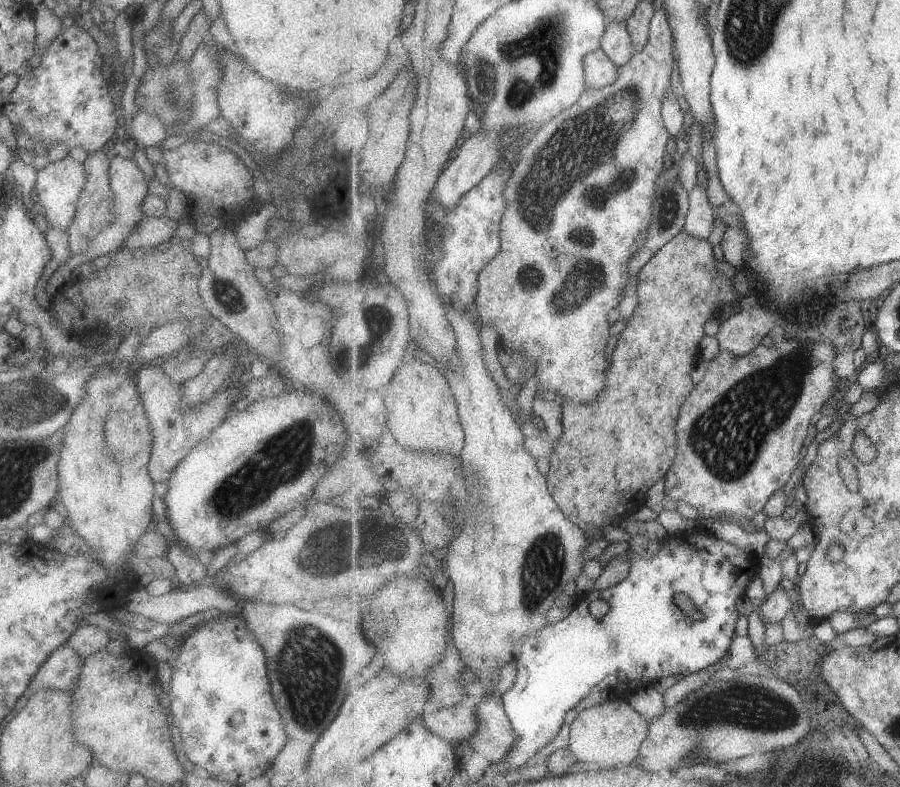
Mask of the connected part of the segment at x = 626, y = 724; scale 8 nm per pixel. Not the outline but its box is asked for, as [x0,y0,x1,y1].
[568,699,650,769]

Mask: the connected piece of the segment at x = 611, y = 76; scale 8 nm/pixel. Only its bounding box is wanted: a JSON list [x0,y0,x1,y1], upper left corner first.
[584,48,619,89]

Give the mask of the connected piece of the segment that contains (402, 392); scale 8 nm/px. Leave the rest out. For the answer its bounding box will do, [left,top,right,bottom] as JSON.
[382,359,466,457]

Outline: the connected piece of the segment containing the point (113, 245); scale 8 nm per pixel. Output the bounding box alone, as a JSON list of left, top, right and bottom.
[79,155,147,261]

